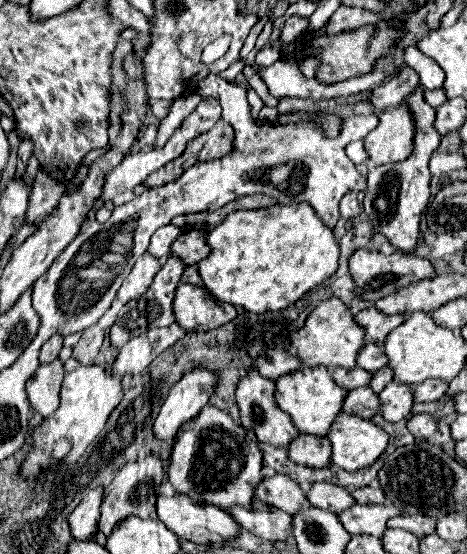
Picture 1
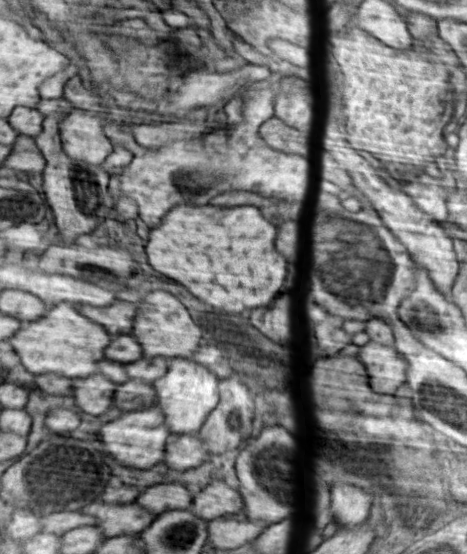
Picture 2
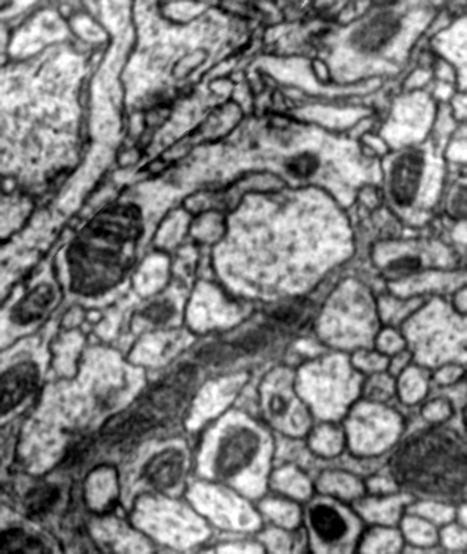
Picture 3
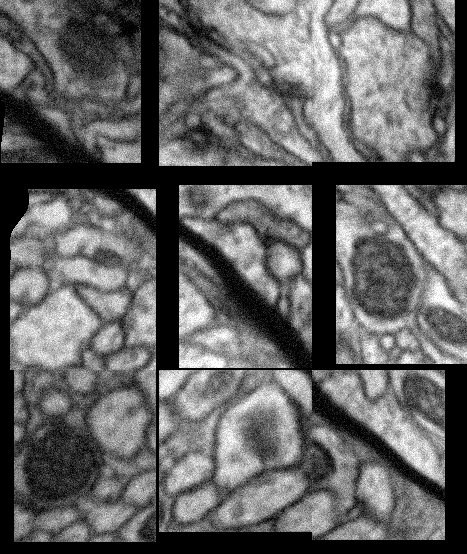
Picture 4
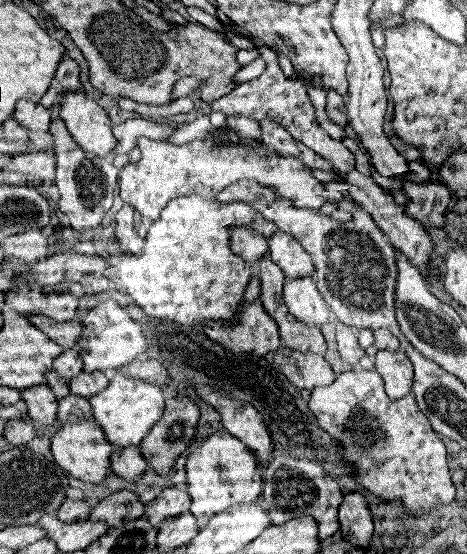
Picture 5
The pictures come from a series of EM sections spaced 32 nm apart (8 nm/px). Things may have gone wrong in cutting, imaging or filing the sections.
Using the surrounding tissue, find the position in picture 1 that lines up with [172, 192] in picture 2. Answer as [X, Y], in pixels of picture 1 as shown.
[308, 186]

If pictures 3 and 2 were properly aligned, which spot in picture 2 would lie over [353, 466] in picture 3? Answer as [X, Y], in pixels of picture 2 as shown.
[149, 478]

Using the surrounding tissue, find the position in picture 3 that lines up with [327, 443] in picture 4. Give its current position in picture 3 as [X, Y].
[148, 453]

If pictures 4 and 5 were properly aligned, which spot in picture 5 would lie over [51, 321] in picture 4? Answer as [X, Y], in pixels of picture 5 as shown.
[14, 348]

